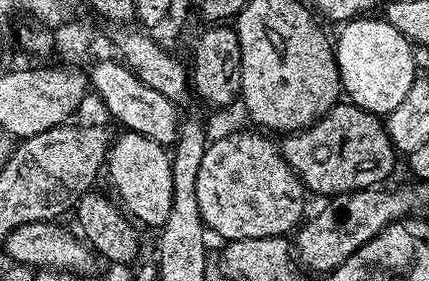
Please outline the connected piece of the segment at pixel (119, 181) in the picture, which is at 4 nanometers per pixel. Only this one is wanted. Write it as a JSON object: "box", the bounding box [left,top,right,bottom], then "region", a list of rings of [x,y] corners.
{"box":[107,131,171,227],"region":[[[128,131],[122,132],[122,134],[118,141],[116,138],[112,142],[107,158],[107,173],[109,169],[109,177],[113,180],[118,195],[121,196],[120,204],[142,226],[145,224],[160,227],[167,219],[167,215],[171,215],[170,154],[167,152],[166,146],[155,143],[143,135]]]}

